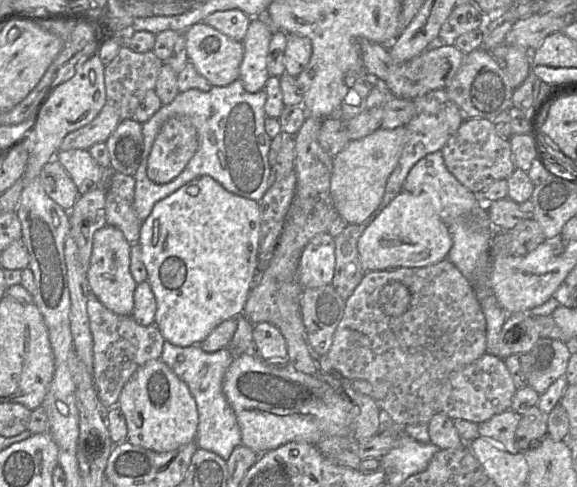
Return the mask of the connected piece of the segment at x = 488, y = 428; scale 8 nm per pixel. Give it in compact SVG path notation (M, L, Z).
M511 409L496 414L489 420L478 424L479 436L498 441L501 444L500 447L503 447L507 452L517 454L521 451L516 445L515 431L521 417Z

